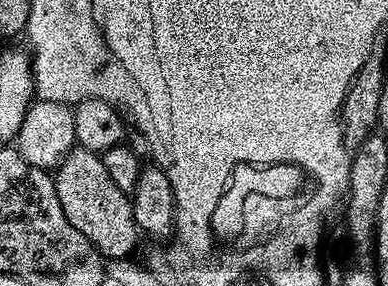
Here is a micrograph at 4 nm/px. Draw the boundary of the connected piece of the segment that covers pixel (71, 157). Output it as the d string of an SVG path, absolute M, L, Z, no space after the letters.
M80 148L70 150L57 166L53 183L67 220L71 220L71 224L91 240L102 259L125 258L136 248L139 231L133 219L130 195L122 192L111 176L107 176L100 154Z

